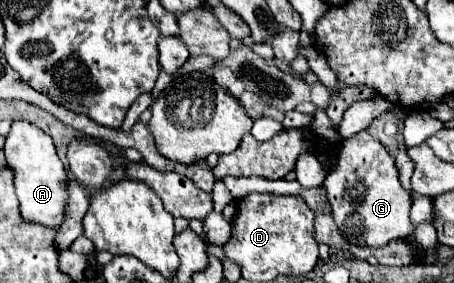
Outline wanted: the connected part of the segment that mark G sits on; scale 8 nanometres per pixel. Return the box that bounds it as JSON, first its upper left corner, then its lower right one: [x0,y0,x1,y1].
[324,131,438,249]

